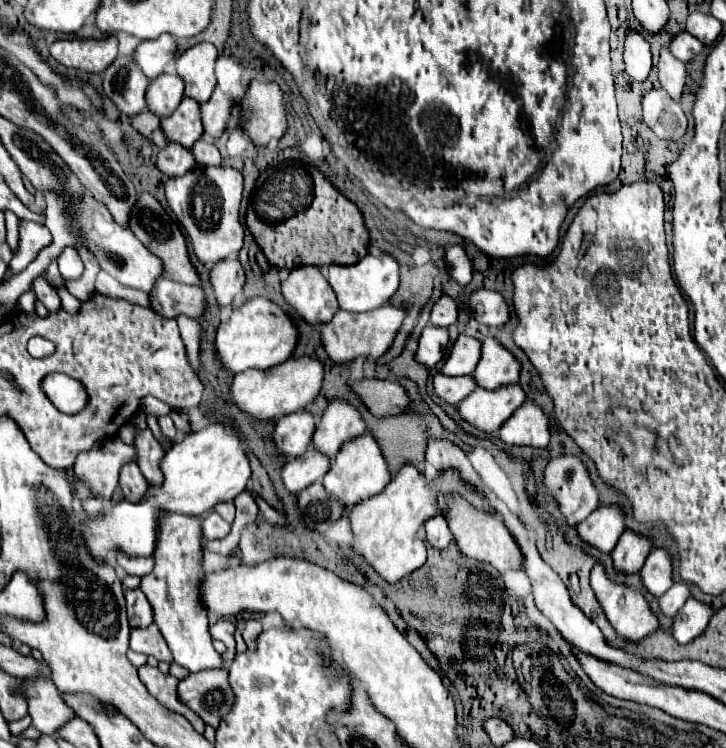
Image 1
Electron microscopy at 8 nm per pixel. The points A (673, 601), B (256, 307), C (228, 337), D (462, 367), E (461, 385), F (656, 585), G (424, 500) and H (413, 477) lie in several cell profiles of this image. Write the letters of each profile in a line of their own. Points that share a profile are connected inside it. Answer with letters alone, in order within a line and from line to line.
A
B C
D
E
F
G H

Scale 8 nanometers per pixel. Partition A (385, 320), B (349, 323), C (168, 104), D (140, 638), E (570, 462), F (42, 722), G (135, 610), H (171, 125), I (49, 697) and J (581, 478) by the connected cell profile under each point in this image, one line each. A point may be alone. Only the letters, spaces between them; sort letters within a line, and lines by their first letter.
A B
C
D
E J
F I
G
H

